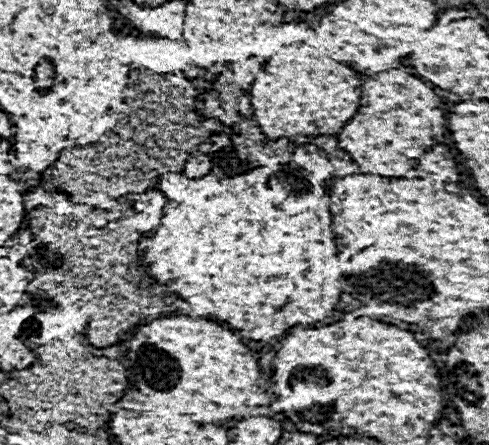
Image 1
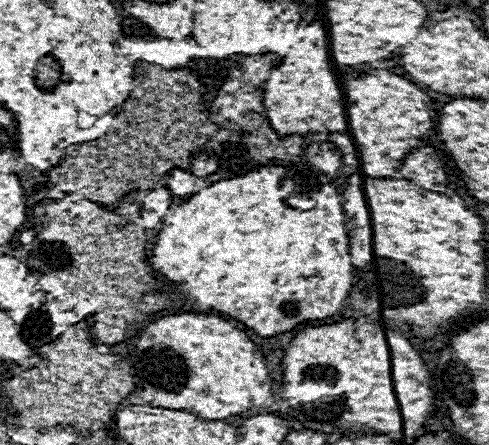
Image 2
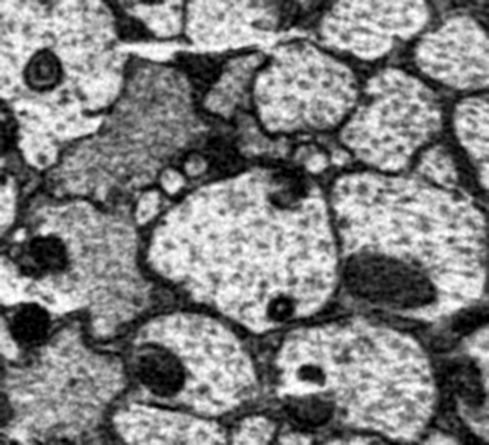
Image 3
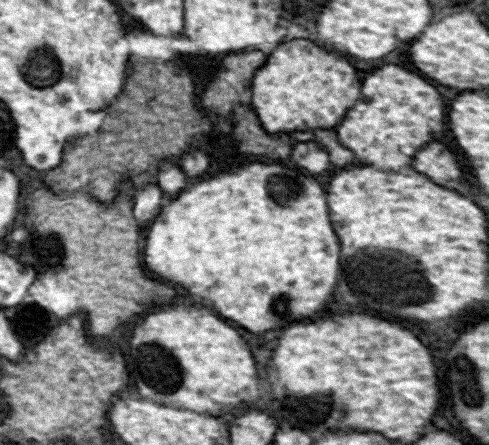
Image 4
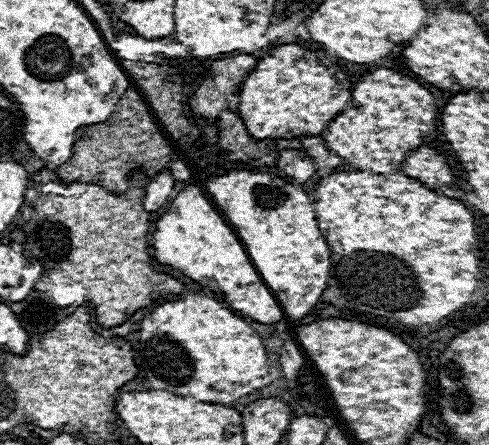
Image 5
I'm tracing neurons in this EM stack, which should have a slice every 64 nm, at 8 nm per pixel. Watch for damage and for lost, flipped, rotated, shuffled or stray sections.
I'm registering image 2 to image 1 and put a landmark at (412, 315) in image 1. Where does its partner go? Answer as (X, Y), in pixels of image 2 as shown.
(402, 316)

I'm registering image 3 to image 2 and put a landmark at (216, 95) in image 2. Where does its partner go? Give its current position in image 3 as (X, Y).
(206, 96)

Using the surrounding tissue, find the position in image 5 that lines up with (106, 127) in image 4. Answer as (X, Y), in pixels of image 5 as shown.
(118, 119)

